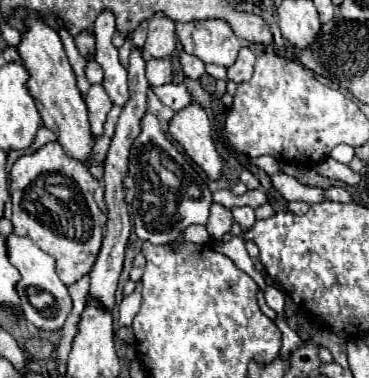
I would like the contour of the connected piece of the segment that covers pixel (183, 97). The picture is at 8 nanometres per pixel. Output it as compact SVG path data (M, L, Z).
M163 84L159 88L151 88L157 98L161 100L161 104L169 106L171 110L179 110L179 108L185 108L189 102L191 102L191 94L187 92L187 88L183 84Z

